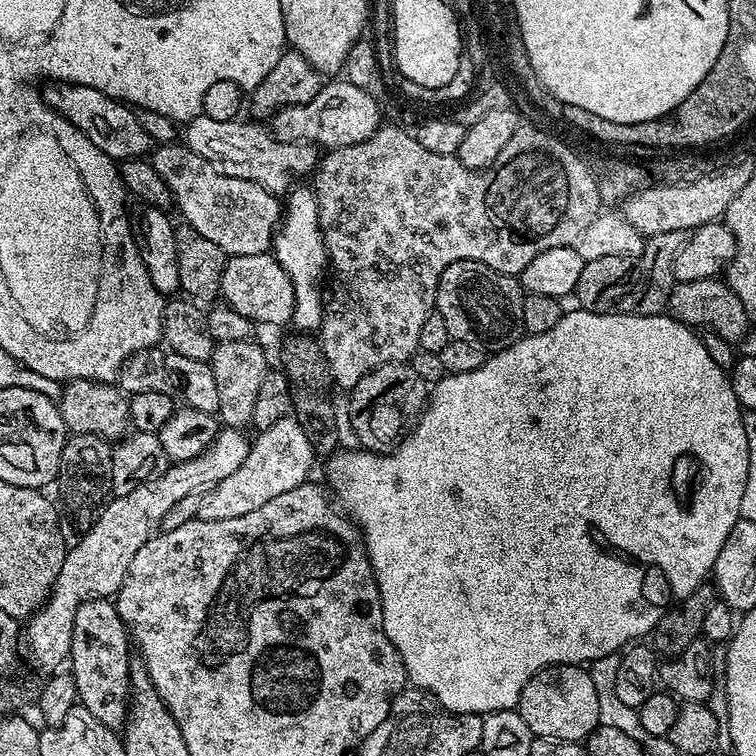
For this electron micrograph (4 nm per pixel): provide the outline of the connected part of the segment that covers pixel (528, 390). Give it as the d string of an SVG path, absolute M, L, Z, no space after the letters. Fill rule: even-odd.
M583 310L565 311L563 318L554 326L554 330L546 330L546 334L534 334L521 336L518 342L510 346L493 351L478 370L466 370L466 374L446 374L431 389L428 405L416 428L400 443L399 448L393 452L370 452L367 450L337 450L327 457L328 480L332 483L331 491L336 491L335 499L346 509L361 536L364 537L364 548L372 563L372 569L376 575L376 585L380 591L382 602L382 622L386 630L386 638L394 642L398 654L404 663L404 669L409 681L420 691L428 693L440 707L447 712L454 712L457 716L462 714L487 714L501 712L507 708L515 709L520 702L520 695L530 682L534 674L538 674L544 668L550 668L553 664L578 664L587 665L593 660L598 660L604 655L614 654L627 649L633 642L639 641L653 631L656 624L662 619L672 605L676 605L688 595L694 594L700 585L709 579L714 562L722 550L722 542L726 542L726 534L734 530L734 526L741 520L742 494L746 494L746 478L750 470L750 454L746 442L746 426L744 425L744 412L741 409L738 398L734 398L734 390L729 373L721 368L710 354L706 354L706 346L703 339L689 325L673 318L668 314L658 316L632 316L629 312L613 310L610 312L585 312ZM680 452L696 452L710 466L706 498L702 498L694 506L694 514L683 512L677 506L676 500L672 500L672 491L668 489L668 468L672 468L672 460L680 456Z

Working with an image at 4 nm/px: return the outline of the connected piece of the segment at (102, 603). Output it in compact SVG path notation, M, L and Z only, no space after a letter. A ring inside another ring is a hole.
M97 598L78 606L78 614L74 614L70 674L76 683L76 694L82 707L90 710L98 722L113 730L123 729L128 718L132 690L132 664L128 660L128 648L128 629L124 627L111 599Z

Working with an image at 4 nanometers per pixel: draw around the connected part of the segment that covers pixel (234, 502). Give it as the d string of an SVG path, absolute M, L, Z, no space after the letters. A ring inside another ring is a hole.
M289 415L274 422L274 426L259 429L255 434L256 440L254 436L246 462L242 462L234 474L222 478L222 482L218 482L218 486L214 486L206 498L201 499L199 519L218 522L222 518L242 518L242 514L258 510L258 506L270 502L270 498L278 498L278 494L286 494L286 490L294 490L294 486L309 479L308 471L312 468L314 453L299 419Z

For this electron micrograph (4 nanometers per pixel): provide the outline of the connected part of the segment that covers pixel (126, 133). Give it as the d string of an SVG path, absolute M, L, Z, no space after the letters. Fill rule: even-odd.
M52 82L47 87L44 92L45 103L52 111L67 118L110 159L117 162L134 160L147 157L153 151L154 141L150 138L150 134L142 130L142 122L138 122L135 111L124 101L102 94L102 90L94 90L85 84Z

